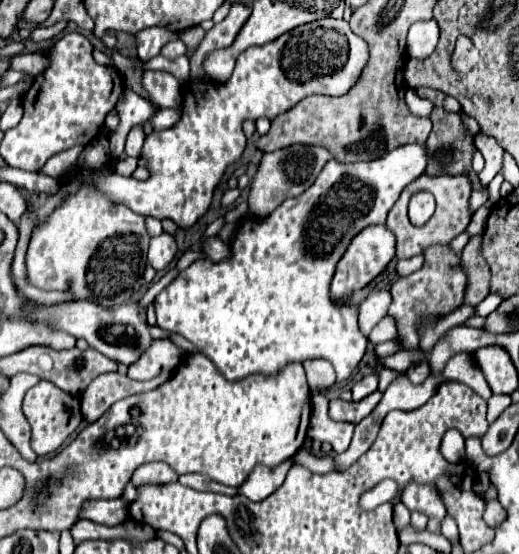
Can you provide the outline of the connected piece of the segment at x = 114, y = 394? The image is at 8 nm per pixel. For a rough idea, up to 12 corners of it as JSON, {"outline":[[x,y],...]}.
{"outline":[[174,370],[136,381],[98,376],[80,398],[82,418],[96,422],[114,402],[164,384]]}

